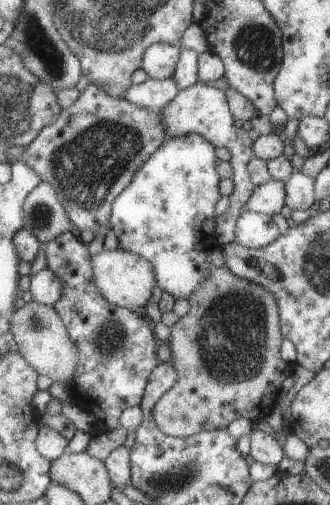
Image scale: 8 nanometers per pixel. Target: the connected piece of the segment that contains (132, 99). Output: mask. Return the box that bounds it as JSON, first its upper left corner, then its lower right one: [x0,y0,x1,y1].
[120,77,178,110]

